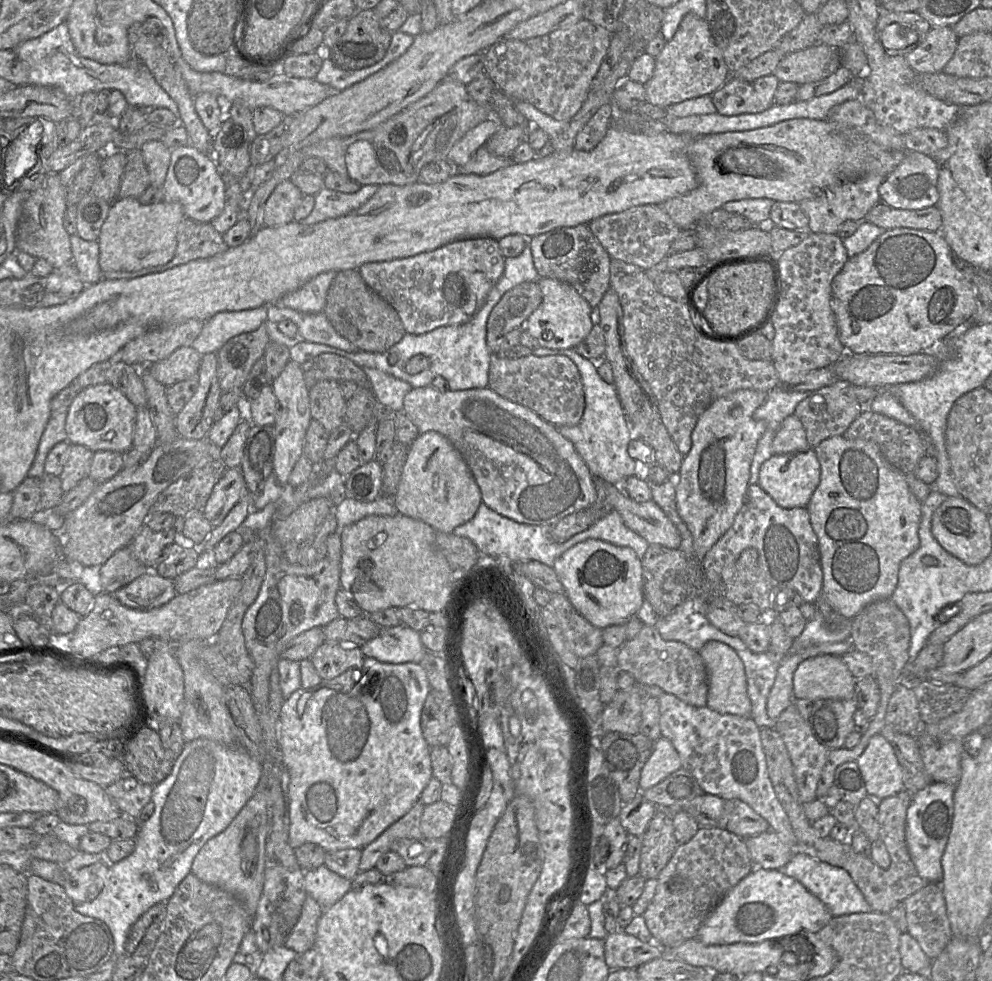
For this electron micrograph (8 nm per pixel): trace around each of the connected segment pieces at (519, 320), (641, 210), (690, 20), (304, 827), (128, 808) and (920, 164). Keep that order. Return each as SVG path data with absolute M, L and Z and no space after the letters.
M537 281L523 282L507 291L494 306L487 321L486 342L493 355L501 353L505 336L521 328L542 302Z
M656 204L639 205L622 212L606 214L593 219L588 226L612 259L634 264L643 270L651 268L670 254L671 244L682 230Z
M688 13L655 59L653 75L644 84L646 101L656 106L668 107L688 99L710 96L726 83L729 74L722 52L715 44L706 20L694 13Z
M364 658L361 667L350 668L331 680L322 680L315 687L301 688L285 700L278 724L278 741L281 749L281 762L290 775L287 804L289 844L293 849L308 842L320 845L325 851L337 851L346 848L362 849L412 808L433 777L430 746L423 737L420 725L423 705L431 689L426 671L420 663L391 664L379 662L374 658Z
M128 775L104 788L121 813L132 819L138 819L143 807L152 801L154 790L154 786L140 783Z
M906 151L903 161L879 186L880 200L891 207L904 210L920 210L937 206L939 200L937 180L938 167L932 157L917 151Z

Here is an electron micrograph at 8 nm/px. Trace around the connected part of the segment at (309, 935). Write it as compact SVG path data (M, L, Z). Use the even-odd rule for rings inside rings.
M307 895L302 907L301 915L287 936L284 946L292 949L298 955L313 948L318 921L323 913L322 907L310 895Z

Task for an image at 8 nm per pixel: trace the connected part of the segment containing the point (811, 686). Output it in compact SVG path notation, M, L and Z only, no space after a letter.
M823 654L809 657L800 662L793 674L794 697L812 702L820 699L855 698L856 678L839 656Z

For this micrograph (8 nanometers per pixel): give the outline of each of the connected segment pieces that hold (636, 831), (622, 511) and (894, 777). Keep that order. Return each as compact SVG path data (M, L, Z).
M640 793L623 805L617 817L628 834L641 837L655 814L655 805Z
M605 484L604 501L617 511L626 527L643 537L649 544L679 549L681 537L663 510L650 500L638 503L620 485Z
M882 734L871 737L856 763L868 797L881 801L904 790L903 772L894 748Z

